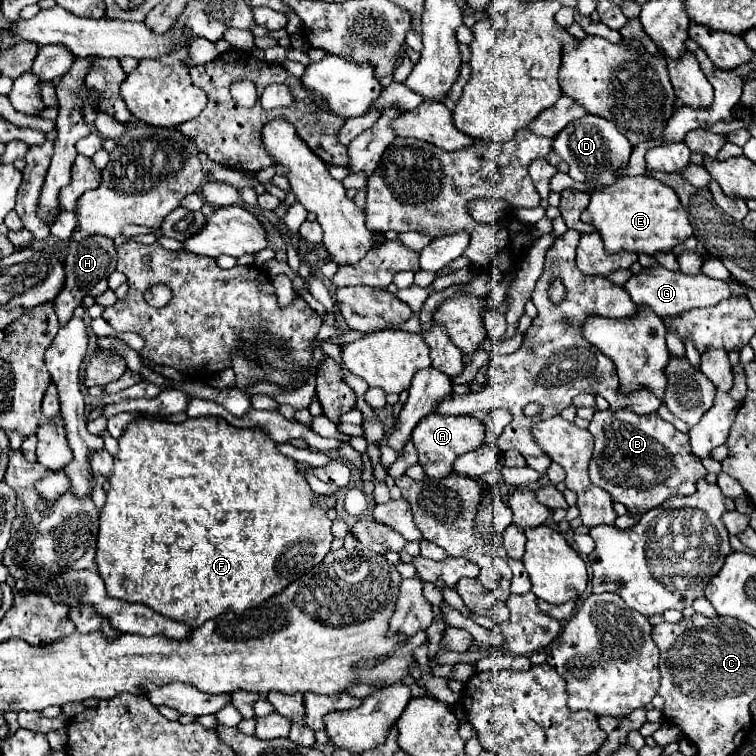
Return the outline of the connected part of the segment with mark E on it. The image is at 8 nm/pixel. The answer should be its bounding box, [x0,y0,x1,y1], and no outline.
[581,176,693,256]

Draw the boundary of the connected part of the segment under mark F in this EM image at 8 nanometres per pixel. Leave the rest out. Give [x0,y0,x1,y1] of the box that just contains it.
[95,416,333,628]

